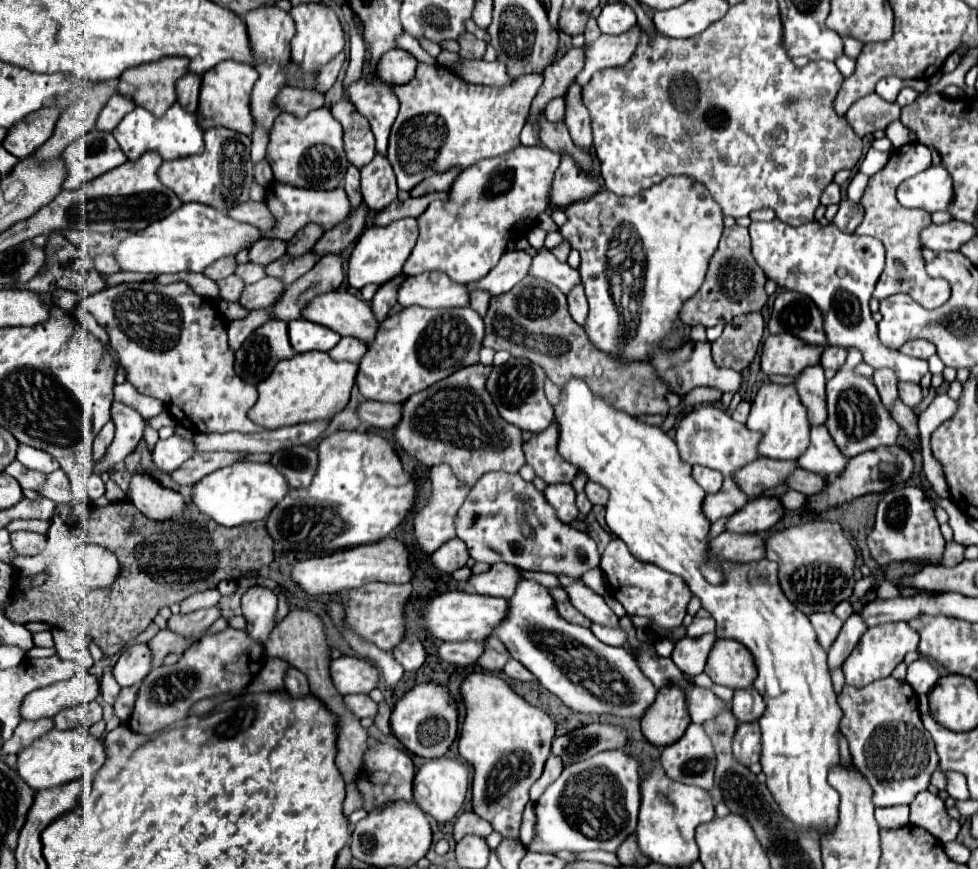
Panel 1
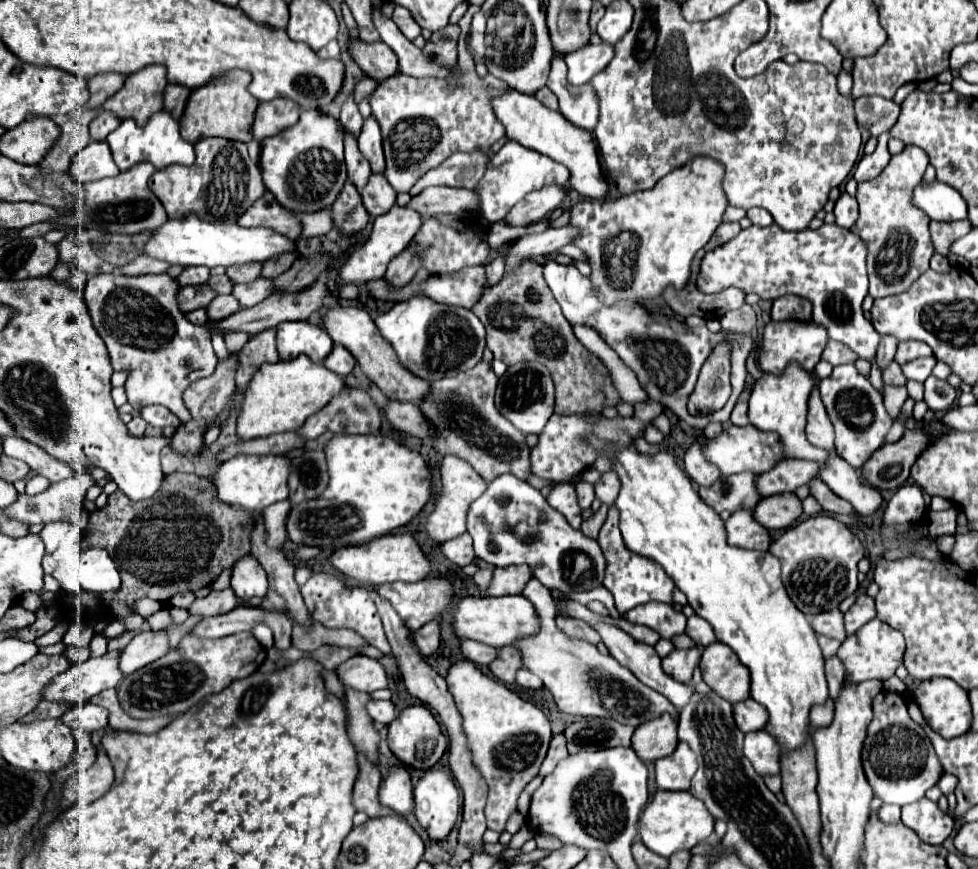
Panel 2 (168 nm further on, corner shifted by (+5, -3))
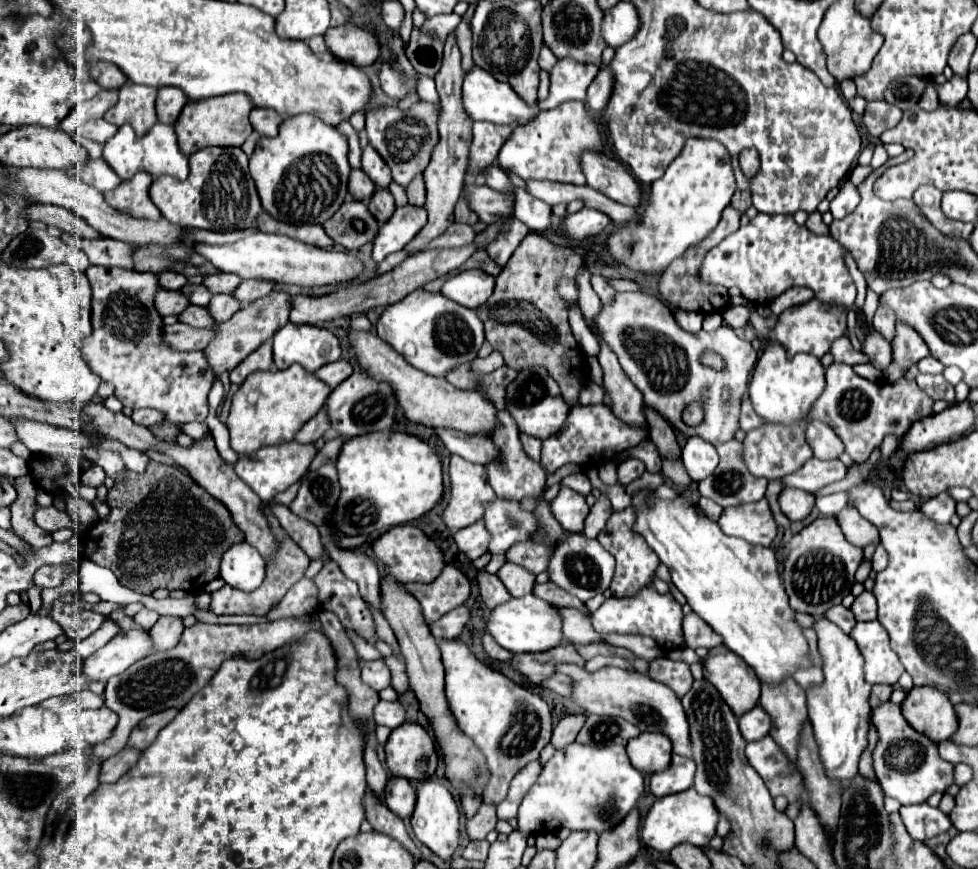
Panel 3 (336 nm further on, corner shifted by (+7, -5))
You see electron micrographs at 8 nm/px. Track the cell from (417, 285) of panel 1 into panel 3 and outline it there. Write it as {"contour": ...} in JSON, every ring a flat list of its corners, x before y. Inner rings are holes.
{"contour":[[464,270,462,274,448,278,442,286,442,294,464,308,478,308,494,290,494,278,484,270]]}

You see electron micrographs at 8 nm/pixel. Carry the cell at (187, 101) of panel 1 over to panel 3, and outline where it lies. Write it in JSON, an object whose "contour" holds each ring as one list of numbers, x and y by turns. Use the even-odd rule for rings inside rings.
{"contour":[[172,86,160,88,158,98,156,98,158,120,164,124,174,124,186,102,188,102,188,98,180,88,172,88]]}

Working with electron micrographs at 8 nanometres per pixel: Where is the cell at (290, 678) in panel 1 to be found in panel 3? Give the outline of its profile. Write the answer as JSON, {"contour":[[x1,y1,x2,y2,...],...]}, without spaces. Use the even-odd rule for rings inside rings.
{"contour":[[302,578,286,592,286,596,274,608,270,608,266,618,272,622,278,618,312,614,314,610,316,610,316,586,312,586,310,578]]}

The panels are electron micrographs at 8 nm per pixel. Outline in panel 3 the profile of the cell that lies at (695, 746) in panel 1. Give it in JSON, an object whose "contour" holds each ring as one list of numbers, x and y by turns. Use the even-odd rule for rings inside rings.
{"contour":[[672,754,672,762,664,772,656,772,650,778,650,790,656,798,660,796,668,796,668,794,676,794,682,790,688,790,692,786,692,778,694,778,694,760,692,758,684,758,678,754]]}

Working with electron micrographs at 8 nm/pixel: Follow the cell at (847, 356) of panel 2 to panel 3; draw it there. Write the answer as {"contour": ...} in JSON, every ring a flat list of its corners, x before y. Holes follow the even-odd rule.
{"contour":[[844,334,840,338,836,338,832,342,832,348,830,348,830,354,834,356,834,362,844,362,844,364,850,364,850,366,856,366,856,364,866,364,868,358,864,352,856,352,850,344,850,338]]}

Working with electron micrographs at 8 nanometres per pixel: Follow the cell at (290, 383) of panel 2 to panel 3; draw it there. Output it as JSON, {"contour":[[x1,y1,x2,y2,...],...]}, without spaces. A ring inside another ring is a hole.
{"contour":[[292,364,286,370,252,372,240,390,232,398,232,410,226,420,230,430,230,446,238,454,250,454,266,444,284,444,324,406,332,388,304,370,300,364]]}

